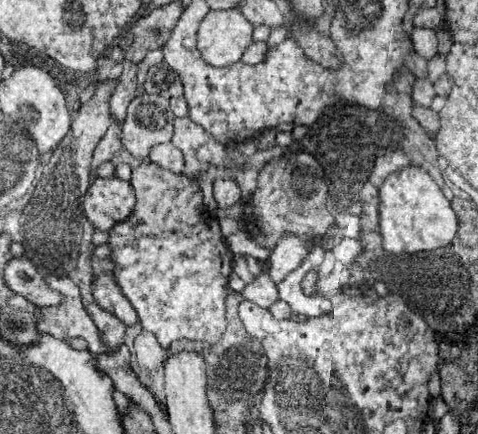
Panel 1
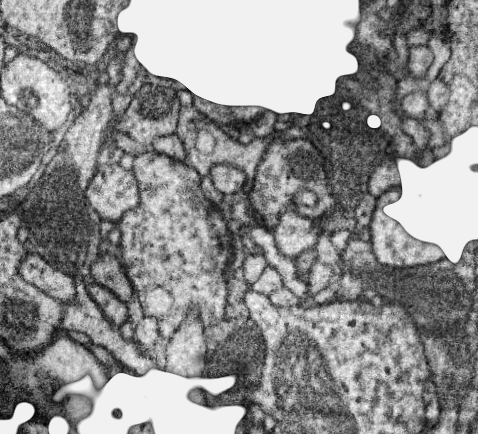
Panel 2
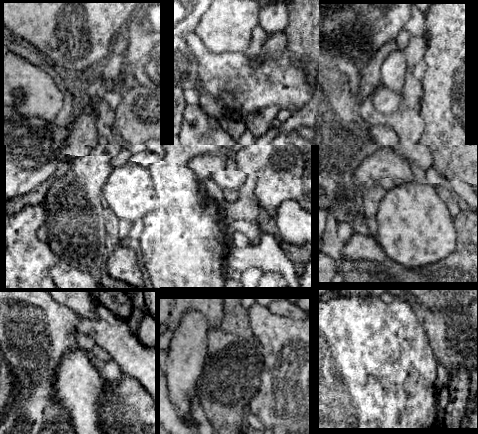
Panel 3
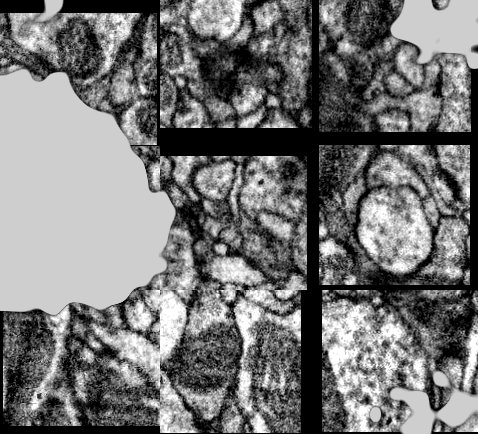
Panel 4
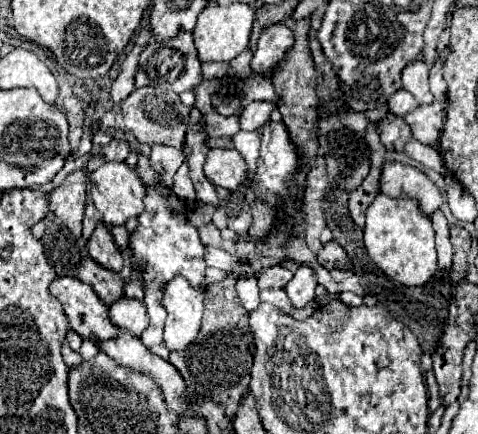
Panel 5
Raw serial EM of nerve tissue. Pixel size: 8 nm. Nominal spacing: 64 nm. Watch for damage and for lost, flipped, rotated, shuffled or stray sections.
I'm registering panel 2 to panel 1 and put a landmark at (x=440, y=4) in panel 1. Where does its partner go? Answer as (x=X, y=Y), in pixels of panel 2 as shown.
(x=437, y=16)

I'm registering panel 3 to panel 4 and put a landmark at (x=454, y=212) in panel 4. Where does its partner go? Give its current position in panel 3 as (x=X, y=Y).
(x=472, y=211)

